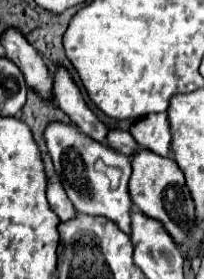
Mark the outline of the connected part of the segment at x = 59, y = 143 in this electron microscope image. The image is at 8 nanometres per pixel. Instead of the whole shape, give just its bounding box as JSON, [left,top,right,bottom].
[44,121,132,233]

